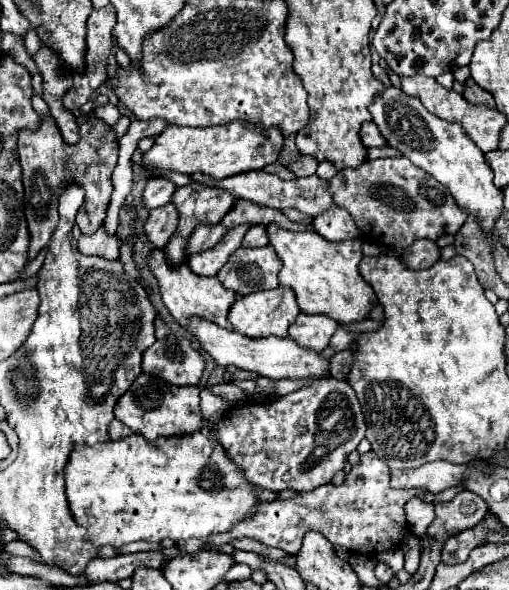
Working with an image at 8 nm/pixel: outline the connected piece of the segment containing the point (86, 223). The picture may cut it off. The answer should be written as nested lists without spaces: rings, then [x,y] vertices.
[[[93,113],[89,115],[81,115],[77,117],[77,125],[79,125],[79,141],[75,145],[67,145],[55,125],[55,121],[47,115],[41,117],[41,125],[37,129],[21,129],[19,131],[19,159],[21,159],[21,167],[23,167],[23,187],[25,187],[25,217],[29,223],[29,231],[31,231],[31,249],[29,255],[31,259],[49,243],[51,237],[51,229],[47,227],[47,219],[55,219],[55,207],[57,207],[57,195],[69,185],[69,183],[79,183],[85,189],[85,201],[77,213],[77,225],[81,229],[83,235],[91,235],[95,233],[101,223],[105,221],[105,211],[111,199],[111,173],[115,169],[117,163],[117,153],[119,153],[119,139],[115,139],[115,133],[111,129],[111,125],[107,125],[103,119],[97,119]]]

